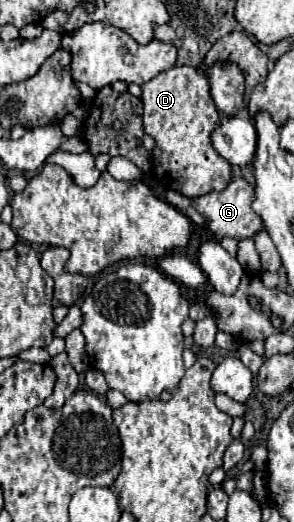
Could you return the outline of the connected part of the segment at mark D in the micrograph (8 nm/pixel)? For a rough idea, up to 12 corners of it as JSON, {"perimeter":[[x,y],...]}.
{"perimeter":[[190,66],[142,86],[150,158],[168,190],[224,190],[220,112]]}

